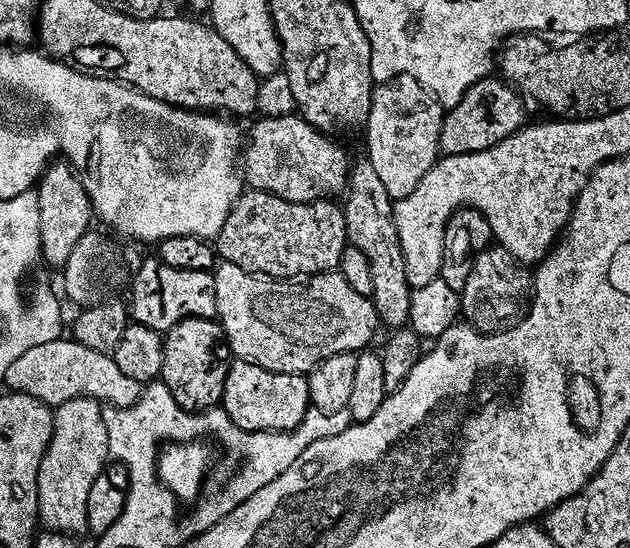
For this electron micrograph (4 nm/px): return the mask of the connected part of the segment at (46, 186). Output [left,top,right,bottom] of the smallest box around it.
[37,163,92,267]

